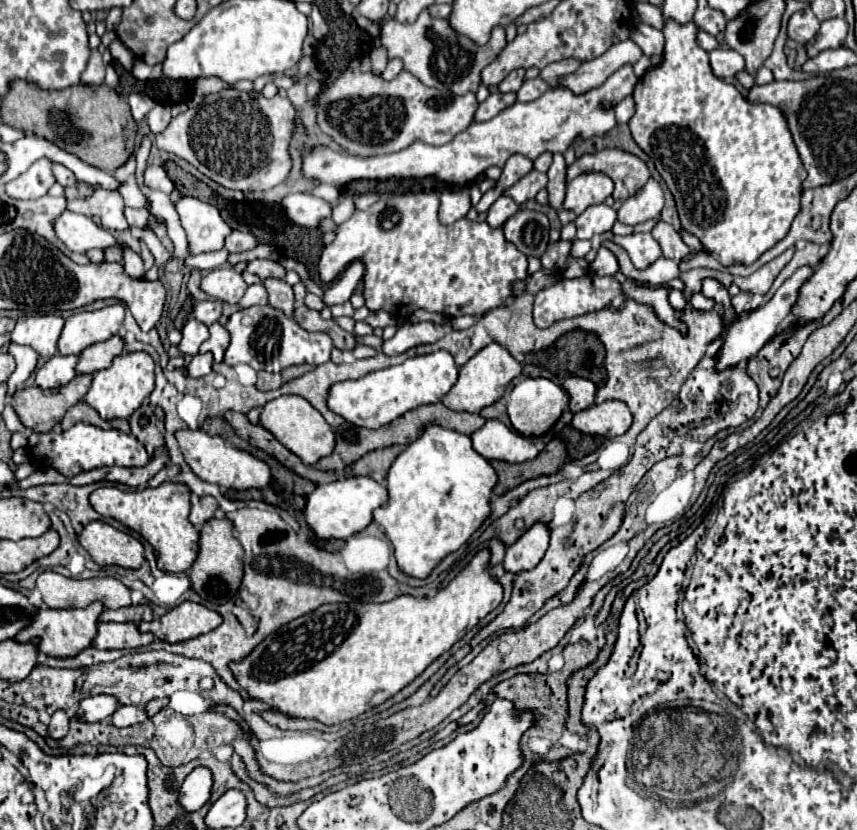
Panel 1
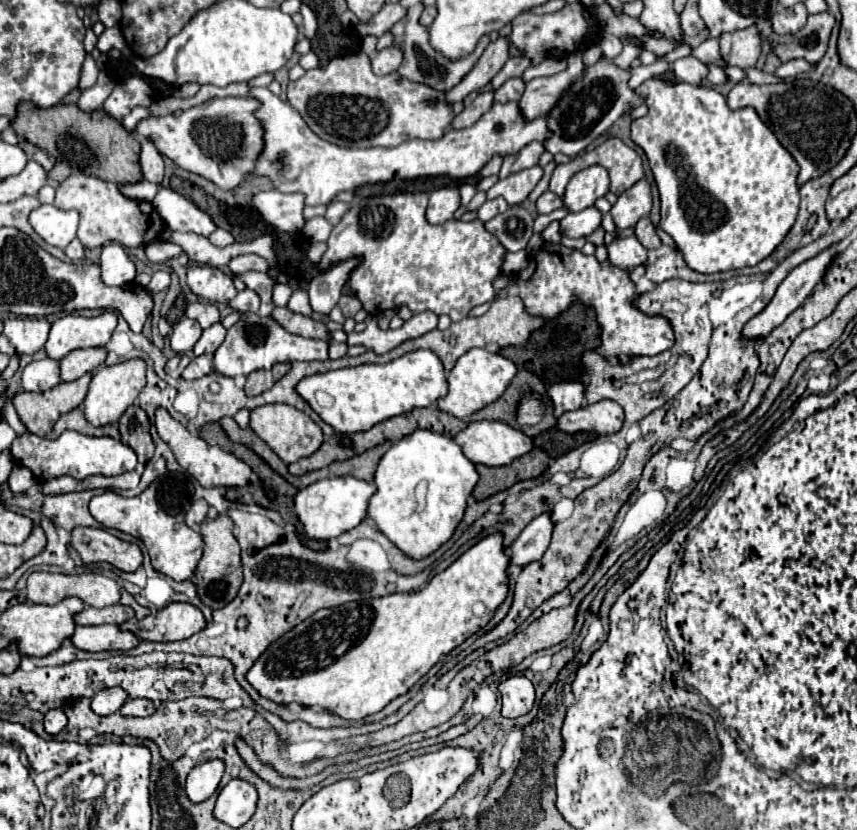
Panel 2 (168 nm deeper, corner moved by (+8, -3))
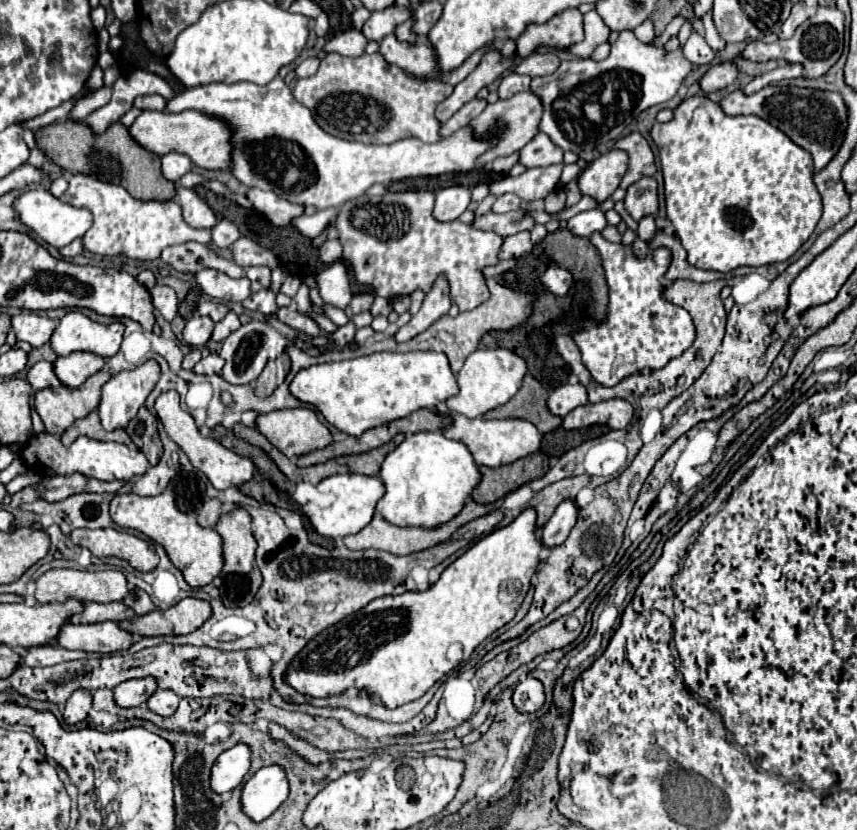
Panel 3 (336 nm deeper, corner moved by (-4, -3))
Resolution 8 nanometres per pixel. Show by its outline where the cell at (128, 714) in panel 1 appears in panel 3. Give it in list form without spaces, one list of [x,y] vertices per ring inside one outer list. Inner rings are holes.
[[[155,690],[155,694],[147,700],[147,708],[159,716],[173,716],[177,710],[181,698],[177,698],[177,694],[173,694],[171,690]]]

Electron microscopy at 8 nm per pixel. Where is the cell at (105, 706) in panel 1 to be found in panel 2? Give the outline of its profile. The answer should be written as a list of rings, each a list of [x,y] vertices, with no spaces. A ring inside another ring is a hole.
[[[109,688],[109,690],[101,690],[93,696],[93,702],[91,702],[91,708],[95,714],[99,716],[107,716],[107,714],[113,714],[117,712],[125,700],[129,698],[129,694],[125,694],[125,690],[121,688]]]

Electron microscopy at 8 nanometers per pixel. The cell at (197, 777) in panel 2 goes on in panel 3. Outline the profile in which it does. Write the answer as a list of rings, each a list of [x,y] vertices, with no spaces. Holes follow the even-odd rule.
[[[237,744],[225,750],[213,764],[211,778],[209,778],[211,790],[217,794],[227,794],[233,788],[237,788],[249,770],[249,764],[251,764],[249,758],[251,758],[251,752],[245,744]]]

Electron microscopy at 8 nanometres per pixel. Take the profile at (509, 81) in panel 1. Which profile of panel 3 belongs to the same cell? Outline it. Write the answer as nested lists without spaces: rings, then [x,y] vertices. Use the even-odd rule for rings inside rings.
[[[533,52],[531,56],[523,58],[521,64],[513,72],[527,74],[527,76],[535,78],[535,76],[553,74],[553,70],[557,70],[557,66],[559,66],[559,58],[555,54],[537,54],[537,52]]]

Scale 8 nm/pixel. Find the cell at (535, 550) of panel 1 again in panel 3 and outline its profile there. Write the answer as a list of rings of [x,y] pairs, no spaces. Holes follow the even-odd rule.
[[[565,500],[557,506],[555,514],[549,518],[549,522],[541,530],[541,542],[545,548],[555,548],[565,542],[569,536],[569,530],[573,528],[577,520],[577,508],[573,500]]]

